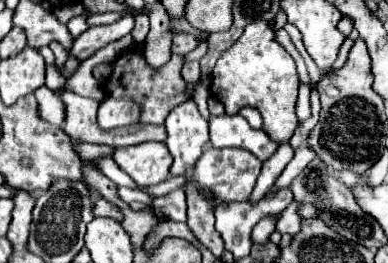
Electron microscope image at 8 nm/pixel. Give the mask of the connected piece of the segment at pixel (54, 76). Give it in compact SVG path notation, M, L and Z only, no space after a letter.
M56 65L46 66L45 84L52 90L59 90L66 82L66 76L70 73L65 68L58 68Z

